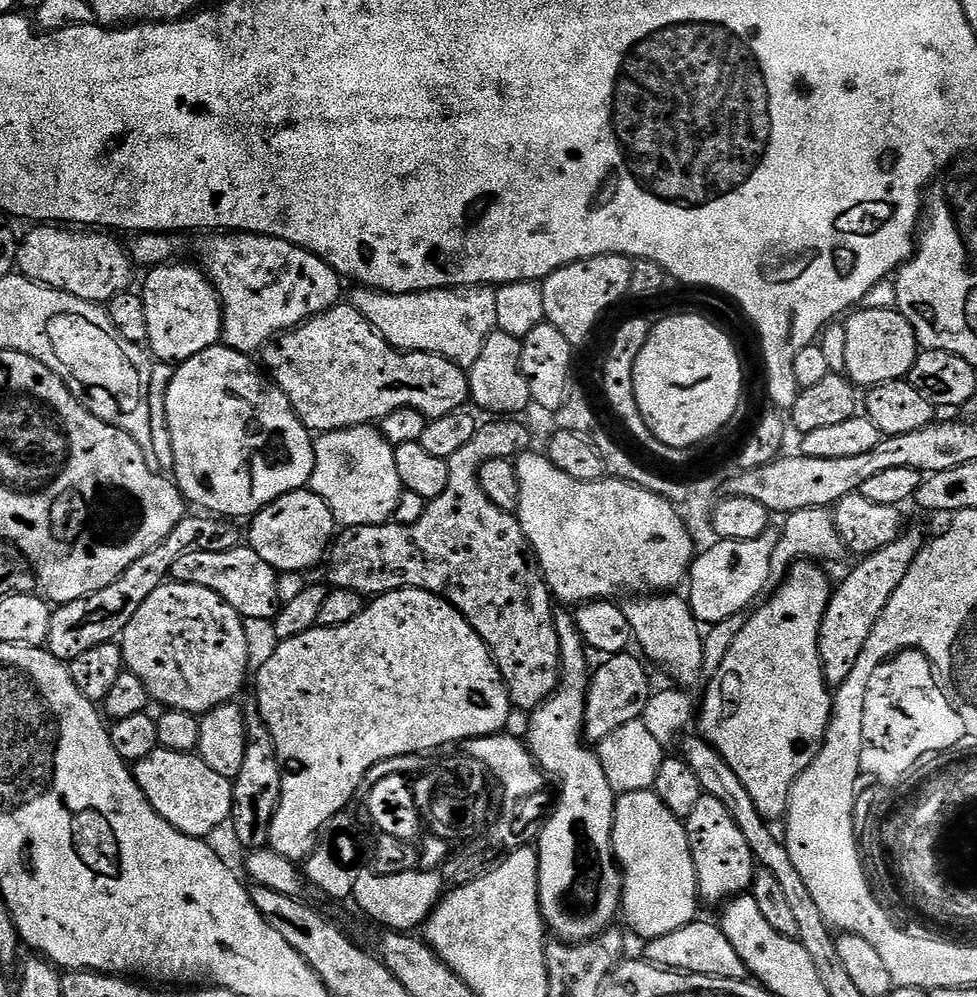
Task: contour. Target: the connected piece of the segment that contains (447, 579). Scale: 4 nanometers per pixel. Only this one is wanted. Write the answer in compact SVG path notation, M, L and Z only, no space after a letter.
M492 418L489 424L481 423L477 427L474 438L470 438L470 442L466 442L466 446L462 446L462 450L456 451L449 459L450 466L450 482L446 482L446 490L442 490L442 494L438 494L438 498L427 501L425 512L422 514L418 522L413 525L400 525L395 522L387 524L375 524L374 526L354 526L353 528L344 528L343 531L335 537L334 543L331 545L330 551L326 557L326 565L328 564L328 580L327 583L332 588L341 588L342 590L354 590L359 596L365 598L375 598L385 596L388 592L397 592L399 588L417 588L418 590L426 590L432 592L436 596L441 596L444 600L448 600L460 611L466 618L466 622L470 622L470 626L477 634L483 638L488 644L488 649L492 651L494 662L498 666L498 670L502 674L504 684L508 688L508 696L512 700L513 709L524 711L524 714L535 712L536 707L542 702L546 702L549 696L556 691L556 685L560 682L560 651L558 650L558 634L554 630L554 597L548 590L548 584L544 581L544 575L540 572L540 563L537 562L536 556L532 553L532 548L528 544L526 534L522 530L520 521L516 519L511 512L503 512L498 510L498 506L494 506L494 502L490 502L490 498L486 498L486 490L482 490L482 482L480 481L480 471L486 462L490 462L494 458L502 458L507 460L515 457L521 450L528 450L533 447L532 436L528 433L528 428L523 424L520 418Z

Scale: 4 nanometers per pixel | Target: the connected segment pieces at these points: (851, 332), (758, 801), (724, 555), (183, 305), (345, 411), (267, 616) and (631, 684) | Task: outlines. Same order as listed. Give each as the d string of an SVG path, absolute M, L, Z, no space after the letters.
M861 307L856 311L853 311L843 321L846 330L846 366L844 372L848 379L864 390L891 380L905 379L908 371L914 366L918 355L916 335L910 322L906 322L904 315L896 308L870 310Z
M797 562L788 569L780 588L773 594L772 600L768 600L744 625L740 628L740 633L732 640L732 645L728 648L728 653L724 656L724 661L720 664L720 669L711 676L707 681L704 692L704 705L702 703L698 708L698 724L700 720L699 735L702 736L709 744L716 748L718 754L729 764L730 769L738 776L738 781L742 782L746 791L750 794L750 799L757 807L758 814L767 822L774 820L783 821L788 814L788 791L794 786L796 779L806 771L814 762L814 758L820 752L824 744L824 735L828 729L828 723L832 720L832 705L834 703L833 693L830 691L827 682L824 680L824 671L820 661L820 651L818 650L818 638L820 637L820 627L822 618L826 614L828 604L832 600L834 591L833 581L828 581L828 576L823 572L821 565L816 562Z
M785 513L771 515L771 524L758 537L750 540L715 541L708 550L693 559L686 582L686 599L697 623L720 624L748 607L771 583L770 561L782 538Z
M176 263L159 264L157 268L151 269L142 289L146 306L147 351L159 363L173 366L186 363L194 358L194 354L202 354L202 350L210 350L215 344L221 343L224 335L224 307L220 305L220 295L217 294L215 286L199 267L191 268L188 264Z
M341 302L330 311L305 320L291 332L276 337L263 349L263 356L267 375L280 387L282 394L290 398L298 418L313 434L357 428L360 424L375 425L384 420L386 414L394 414L394 410L403 408L413 408L429 420L437 420L461 411L470 400L465 369L444 356L429 352L399 352L387 344L376 327L348 302Z
M250 546L226 550L222 554L213 554L210 550L194 550L174 562L171 579L182 584L214 590L214 594L218 594L248 622L275 621L276 613L282 607L279 596L280 576L276 569L262 562L262 558L258 558L258 554Z
M631 651L619 652L616 656L607 657L600 669L593 671L588 685L588 701L586 702L586 714L584 715L584 738L588 742L599 742L610 738L614 730L626 726L626 722L634 722L641 719L646 710L648 699L654 693L654 686L648 681L648 672L645 661L639 655L631 656Z

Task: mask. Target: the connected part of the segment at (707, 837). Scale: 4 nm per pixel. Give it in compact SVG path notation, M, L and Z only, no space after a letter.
M700 796L698 806L694 806L694 814L688 816L684 829L694 858L696 891L703 903L705 900L708 904L720 906L751 889L758 865L745 835L722 802L712 796Z

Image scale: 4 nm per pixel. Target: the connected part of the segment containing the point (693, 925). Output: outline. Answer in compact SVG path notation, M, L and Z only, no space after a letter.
M693 918L686 926L674 930L670 934L662 934L658 938L647 941L643 945L643 959L669 972L689 972L699 976L714 978L730 978L731 980L748 980L750 974L738 958L734 946L730 946L730 938L720 929L719 923Z

